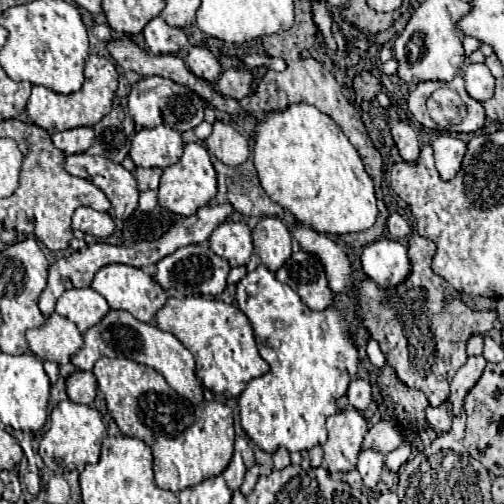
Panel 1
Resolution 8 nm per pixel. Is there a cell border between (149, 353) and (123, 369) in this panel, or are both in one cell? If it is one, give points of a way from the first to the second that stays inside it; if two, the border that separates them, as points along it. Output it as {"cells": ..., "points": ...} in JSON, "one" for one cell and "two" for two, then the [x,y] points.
{"cells":"two","points":[[93,371],[93,367],[101,357],[127,358],[157,370],[178,394],[187,398],[190,402],[199,404],[205,400]]}

